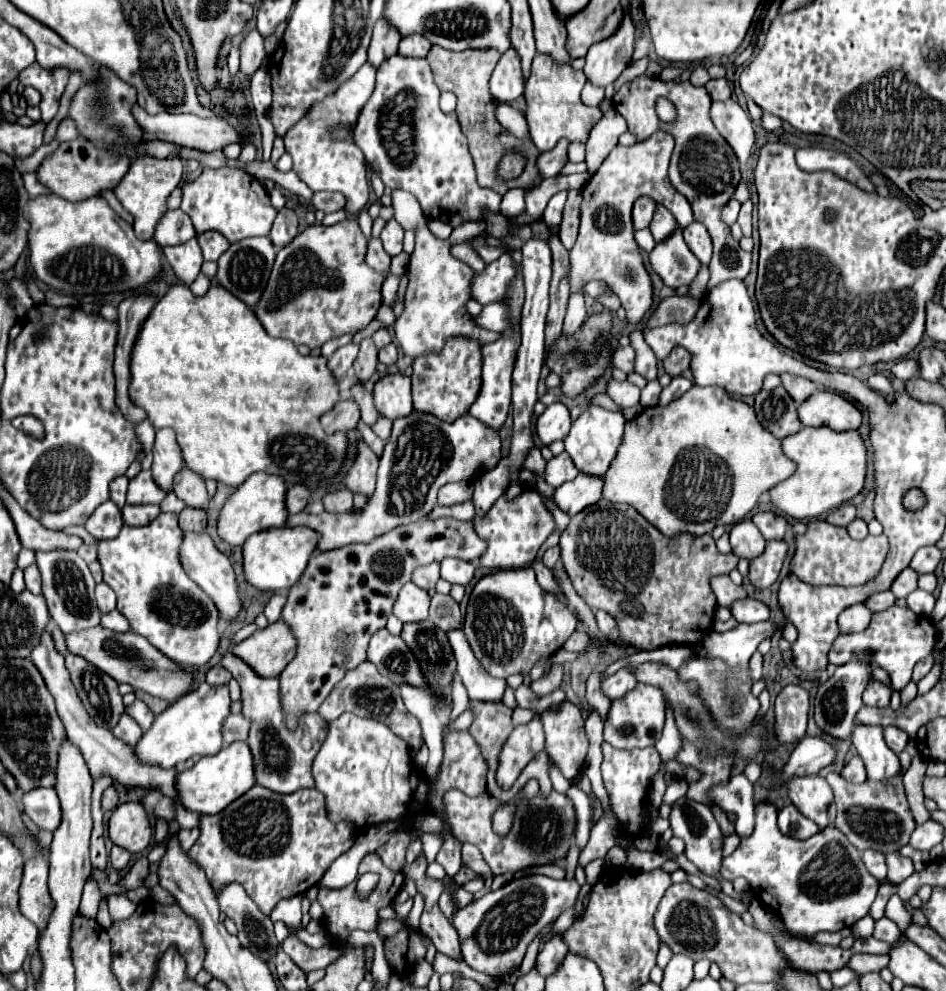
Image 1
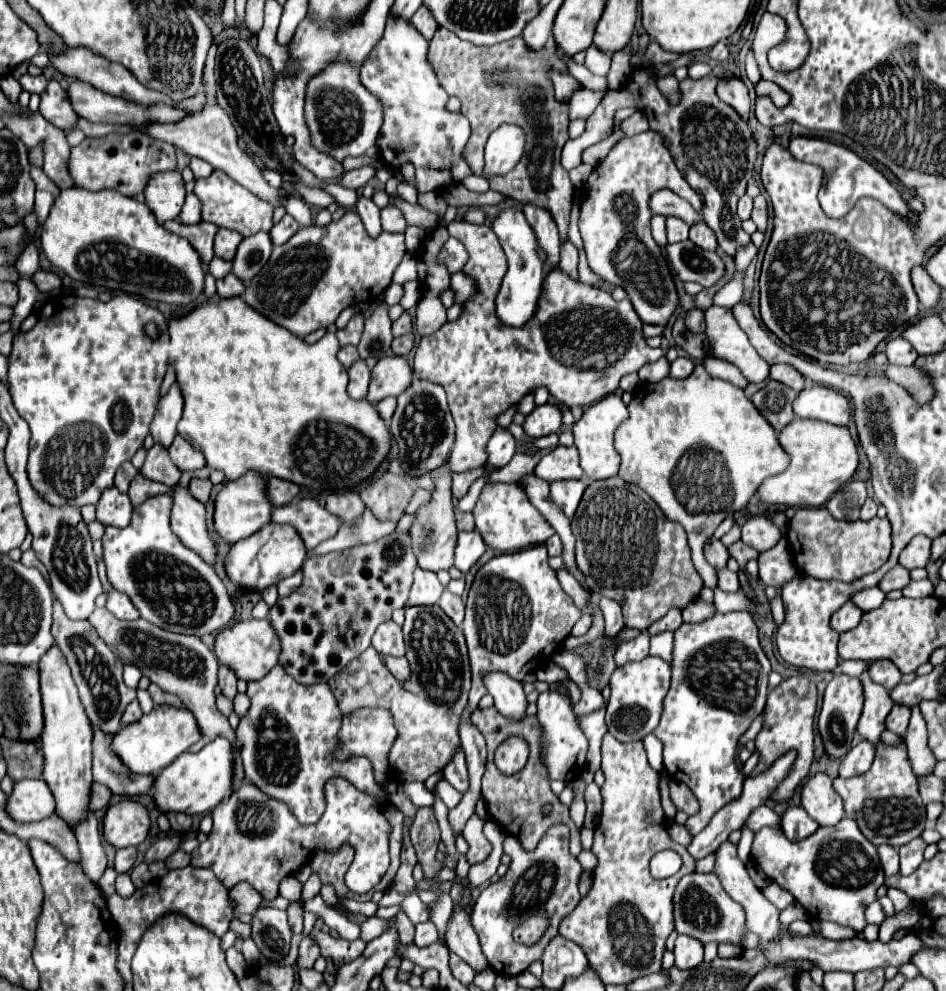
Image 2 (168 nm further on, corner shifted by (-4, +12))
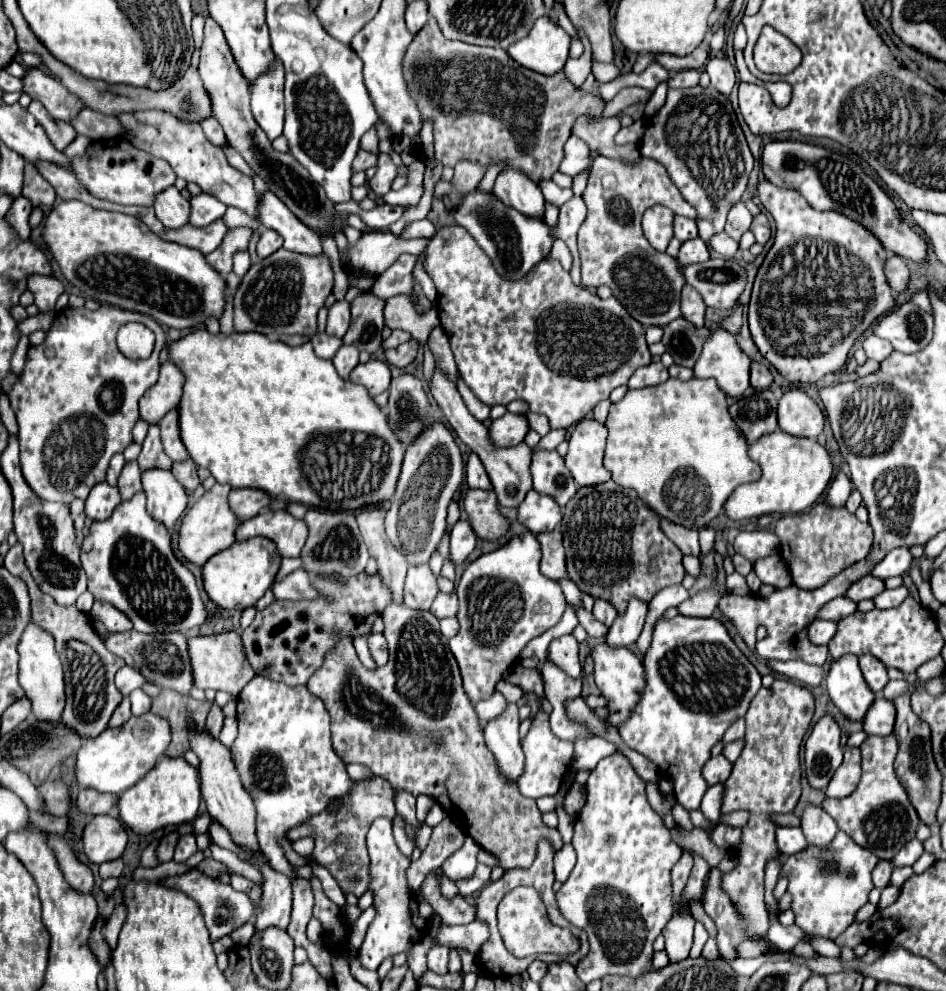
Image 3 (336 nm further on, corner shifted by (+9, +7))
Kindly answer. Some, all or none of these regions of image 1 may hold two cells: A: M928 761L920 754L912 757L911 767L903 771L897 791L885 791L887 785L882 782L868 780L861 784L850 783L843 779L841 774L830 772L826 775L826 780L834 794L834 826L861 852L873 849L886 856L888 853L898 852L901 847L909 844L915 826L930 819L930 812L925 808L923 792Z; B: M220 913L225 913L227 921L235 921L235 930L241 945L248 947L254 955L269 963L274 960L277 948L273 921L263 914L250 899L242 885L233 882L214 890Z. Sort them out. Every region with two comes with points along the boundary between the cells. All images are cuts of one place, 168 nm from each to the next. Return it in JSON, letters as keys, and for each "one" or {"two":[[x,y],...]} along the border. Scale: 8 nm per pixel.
{"A":{"two":[[900,784],[905,794],[908,811],[916,824]]},"B":"one"}

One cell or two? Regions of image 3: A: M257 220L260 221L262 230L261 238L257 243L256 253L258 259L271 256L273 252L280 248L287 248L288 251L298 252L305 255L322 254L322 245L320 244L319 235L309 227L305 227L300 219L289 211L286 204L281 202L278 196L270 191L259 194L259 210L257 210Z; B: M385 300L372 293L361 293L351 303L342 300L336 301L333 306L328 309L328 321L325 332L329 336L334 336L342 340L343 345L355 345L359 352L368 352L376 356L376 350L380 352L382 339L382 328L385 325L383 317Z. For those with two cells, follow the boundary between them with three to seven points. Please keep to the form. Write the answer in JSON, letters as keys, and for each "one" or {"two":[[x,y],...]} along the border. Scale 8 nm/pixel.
{"A":{"two":[[262,228],[268,227],[274,230],[282,238],[283,246]]},"B":{"two":[[351,303],[349,325],[340,338]]}}

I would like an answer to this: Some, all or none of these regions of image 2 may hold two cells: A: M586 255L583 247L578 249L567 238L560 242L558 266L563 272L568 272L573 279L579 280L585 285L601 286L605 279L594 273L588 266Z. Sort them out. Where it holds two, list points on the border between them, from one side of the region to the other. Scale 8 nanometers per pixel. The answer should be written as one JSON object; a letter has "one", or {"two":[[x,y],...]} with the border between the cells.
{"A":{"two":[[578,249],[576,268],[578,279]]}}

